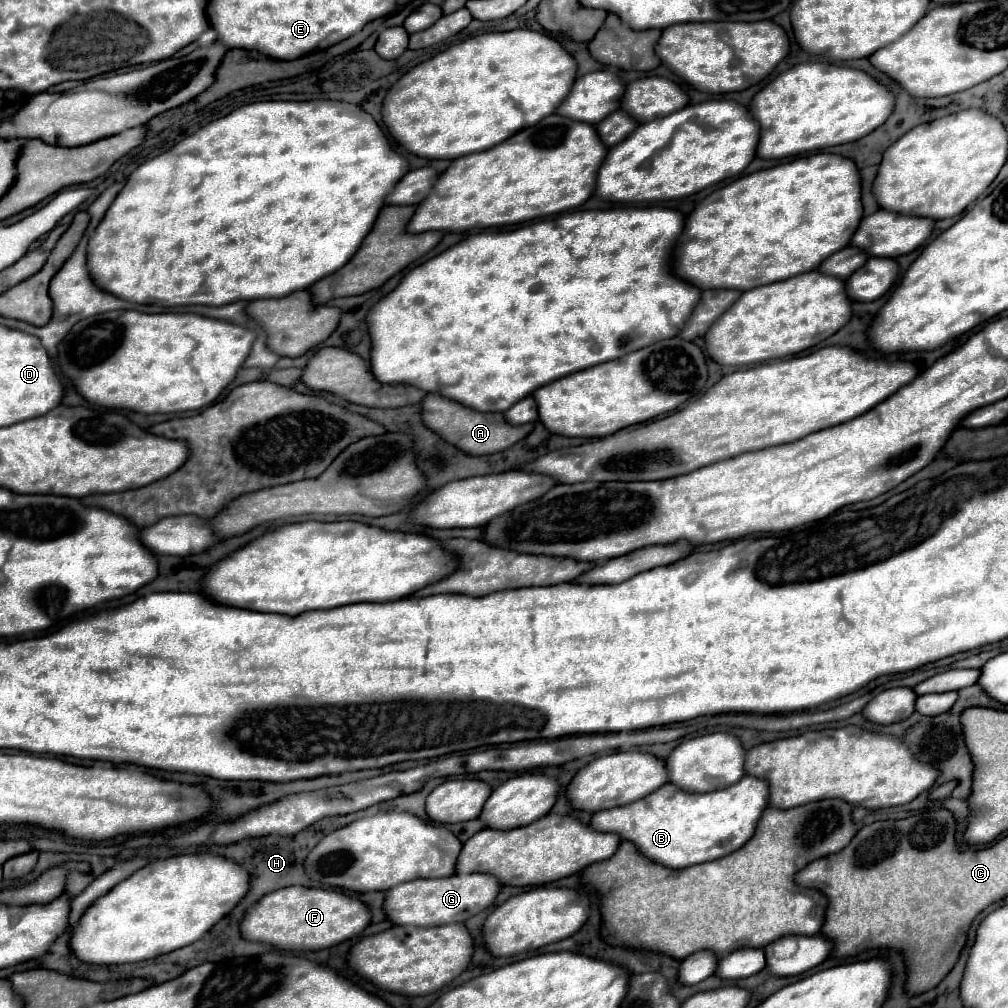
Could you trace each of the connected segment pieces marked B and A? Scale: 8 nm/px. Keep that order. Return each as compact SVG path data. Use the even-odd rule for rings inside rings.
M749 775L727 789L711 793L687 793L667 783L625 807L595 813L589 825L595 831L617 833L623 841L635 843L641 855L663 867L685 869L721 859L743 847L753 837L757 821L767 807L767 797L767 783Z
M433 393L425 395L425 399L421 401L421 419L427 429L435 431L447 443L459 447L467 455L491 455L497 451L505 451L507 447L521 441L533 429L531 423L509 425L501 413L479 413L479 411L467 409L455 401L449 401L449 399L445 399L441 395L433 395Z

